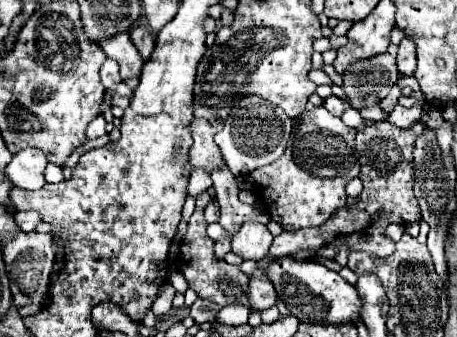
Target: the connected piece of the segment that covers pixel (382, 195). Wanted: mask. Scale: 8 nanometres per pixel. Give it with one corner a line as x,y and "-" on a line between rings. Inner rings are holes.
379,121
367,125
357,133
355,149
361,163
359,179
363,181
363,191
357,195
351,207
335,211
327,225
313,229
281,231
269,249
271,257
283,257
287,253
311,251
313,257
335,259
341,245
347,245
349,251
365,251
373,257
389,257
395,251
395,243
385,237
385,227
391,223
411,223
419,221
419,201
413,195
413,147
419,129
397,129
389,121

